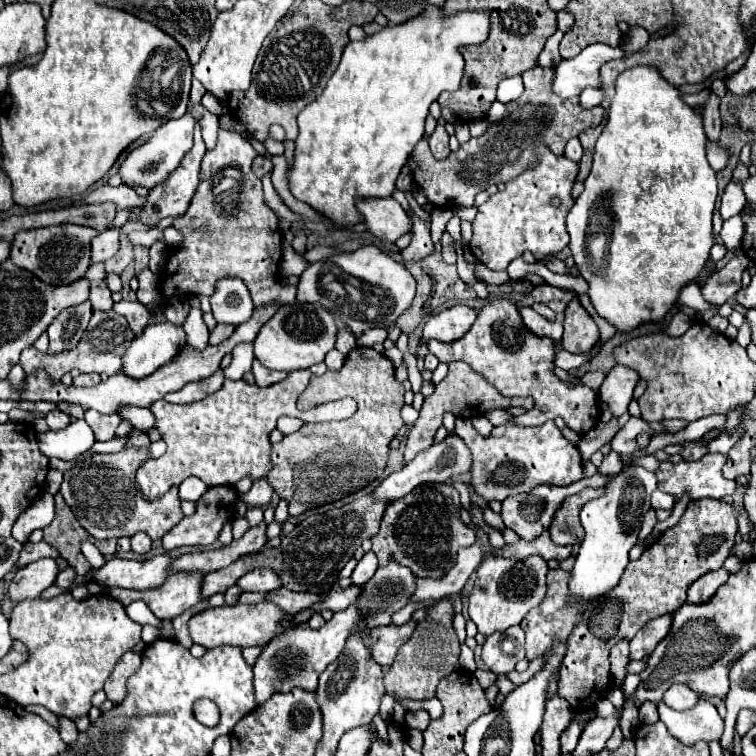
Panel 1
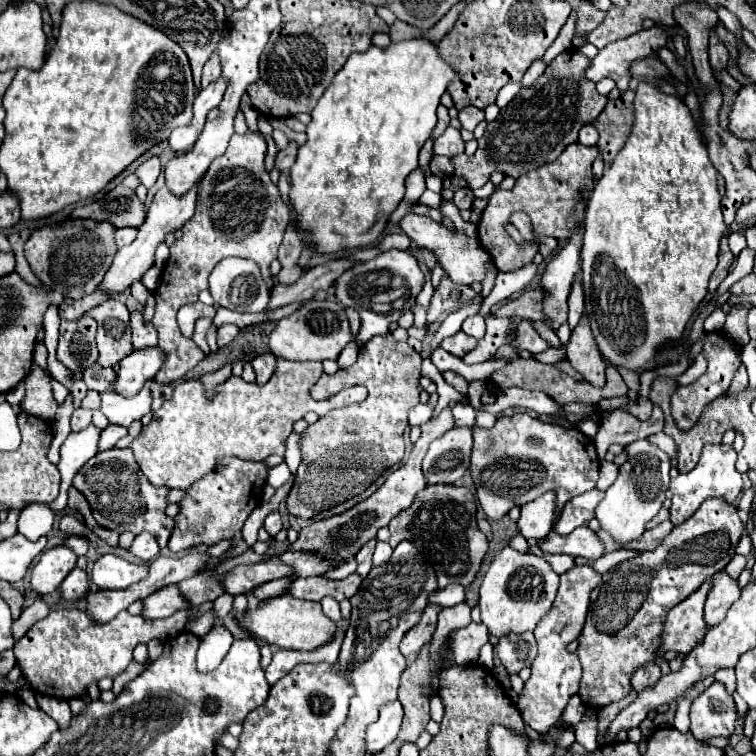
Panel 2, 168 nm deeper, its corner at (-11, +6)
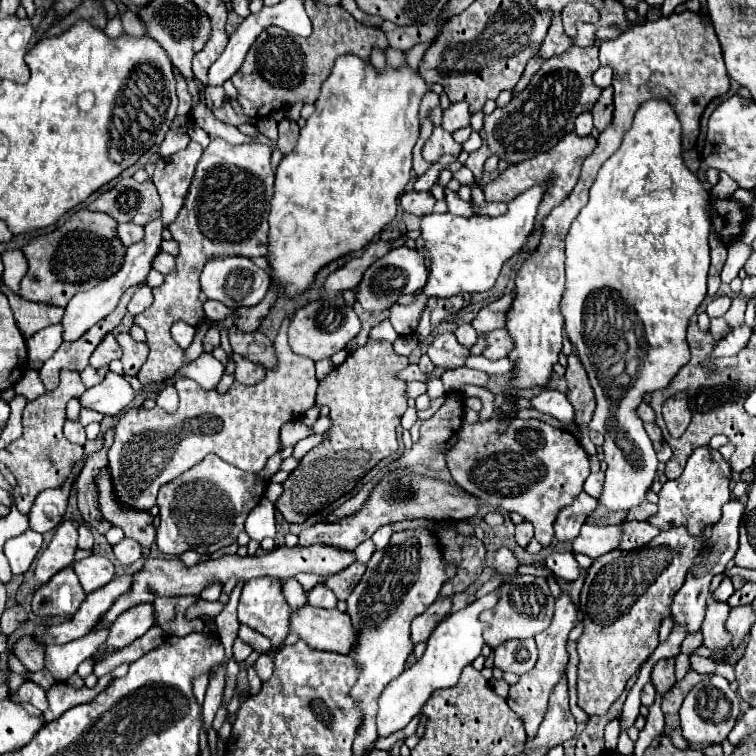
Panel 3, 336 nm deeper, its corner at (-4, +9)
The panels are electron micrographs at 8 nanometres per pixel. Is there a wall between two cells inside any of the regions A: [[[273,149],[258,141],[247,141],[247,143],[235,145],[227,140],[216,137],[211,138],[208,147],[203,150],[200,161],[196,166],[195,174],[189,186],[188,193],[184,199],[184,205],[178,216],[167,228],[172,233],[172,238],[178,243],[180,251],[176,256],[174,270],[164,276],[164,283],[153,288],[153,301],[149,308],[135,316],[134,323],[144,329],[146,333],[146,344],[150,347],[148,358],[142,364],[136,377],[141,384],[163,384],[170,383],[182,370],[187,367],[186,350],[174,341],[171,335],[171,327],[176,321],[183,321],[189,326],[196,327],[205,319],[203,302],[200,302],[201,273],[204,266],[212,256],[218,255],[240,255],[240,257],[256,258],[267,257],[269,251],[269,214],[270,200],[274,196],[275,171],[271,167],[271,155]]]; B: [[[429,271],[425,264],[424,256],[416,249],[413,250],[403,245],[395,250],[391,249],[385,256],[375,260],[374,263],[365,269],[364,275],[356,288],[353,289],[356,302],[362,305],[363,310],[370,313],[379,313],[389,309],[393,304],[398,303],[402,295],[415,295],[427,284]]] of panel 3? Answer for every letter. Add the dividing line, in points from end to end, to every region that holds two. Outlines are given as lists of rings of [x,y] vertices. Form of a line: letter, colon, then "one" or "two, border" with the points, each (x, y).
A: one
B: one

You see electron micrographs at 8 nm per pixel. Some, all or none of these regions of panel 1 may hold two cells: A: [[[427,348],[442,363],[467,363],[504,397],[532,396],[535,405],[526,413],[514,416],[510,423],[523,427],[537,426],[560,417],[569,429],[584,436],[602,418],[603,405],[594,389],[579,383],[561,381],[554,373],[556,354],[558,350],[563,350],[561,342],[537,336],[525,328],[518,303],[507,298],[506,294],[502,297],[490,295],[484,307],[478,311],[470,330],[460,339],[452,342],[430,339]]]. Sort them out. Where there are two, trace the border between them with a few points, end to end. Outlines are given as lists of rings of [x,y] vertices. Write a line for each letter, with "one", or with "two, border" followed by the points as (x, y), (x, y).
A: one

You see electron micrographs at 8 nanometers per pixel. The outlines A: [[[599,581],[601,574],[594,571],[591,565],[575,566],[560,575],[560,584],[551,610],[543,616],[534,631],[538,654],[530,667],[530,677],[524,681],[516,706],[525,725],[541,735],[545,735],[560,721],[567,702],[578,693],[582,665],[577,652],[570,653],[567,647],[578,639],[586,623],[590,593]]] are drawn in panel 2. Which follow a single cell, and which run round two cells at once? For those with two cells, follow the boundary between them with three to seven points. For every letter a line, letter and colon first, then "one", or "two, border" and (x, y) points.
A: one

